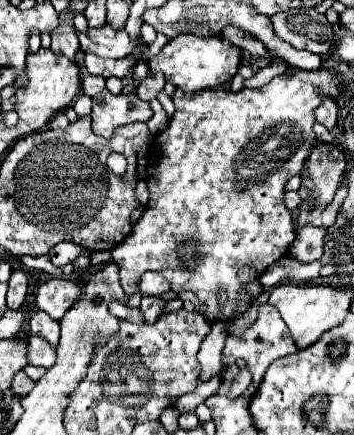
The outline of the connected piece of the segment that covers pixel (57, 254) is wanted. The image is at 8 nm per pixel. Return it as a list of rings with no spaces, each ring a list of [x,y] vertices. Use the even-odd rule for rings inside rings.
[[[65,241],[65,243],[55,245],[55,247],[49,251],[49,259],[51,259],[51,263],[53,263],[55,267],[63,267],[63,265],[71,263],[71,261],[81,253],[81,251],[83,251],[83,253],[89,253],[87,249],[75,245],[75,243]]]

